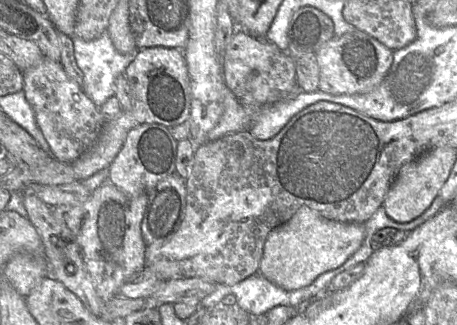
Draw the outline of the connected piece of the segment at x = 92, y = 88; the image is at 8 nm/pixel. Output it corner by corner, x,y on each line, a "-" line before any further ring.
107,32
98,38
85,41
71,37
74,58
83,73
83,92
99,108
114,95
116,78
125,72
135,53
118,52

